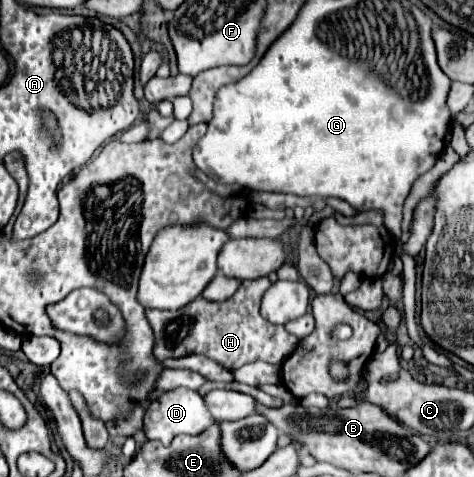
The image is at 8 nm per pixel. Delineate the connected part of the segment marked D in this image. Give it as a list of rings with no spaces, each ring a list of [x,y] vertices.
[[[169,390],[161,398],[153,400],[149,410],[145,412],[145,436],[149,440],[157,440],[167,446],[179,434],[201,434],[207,430],[215,418],[211,416],[203,396],[195,390]]]

